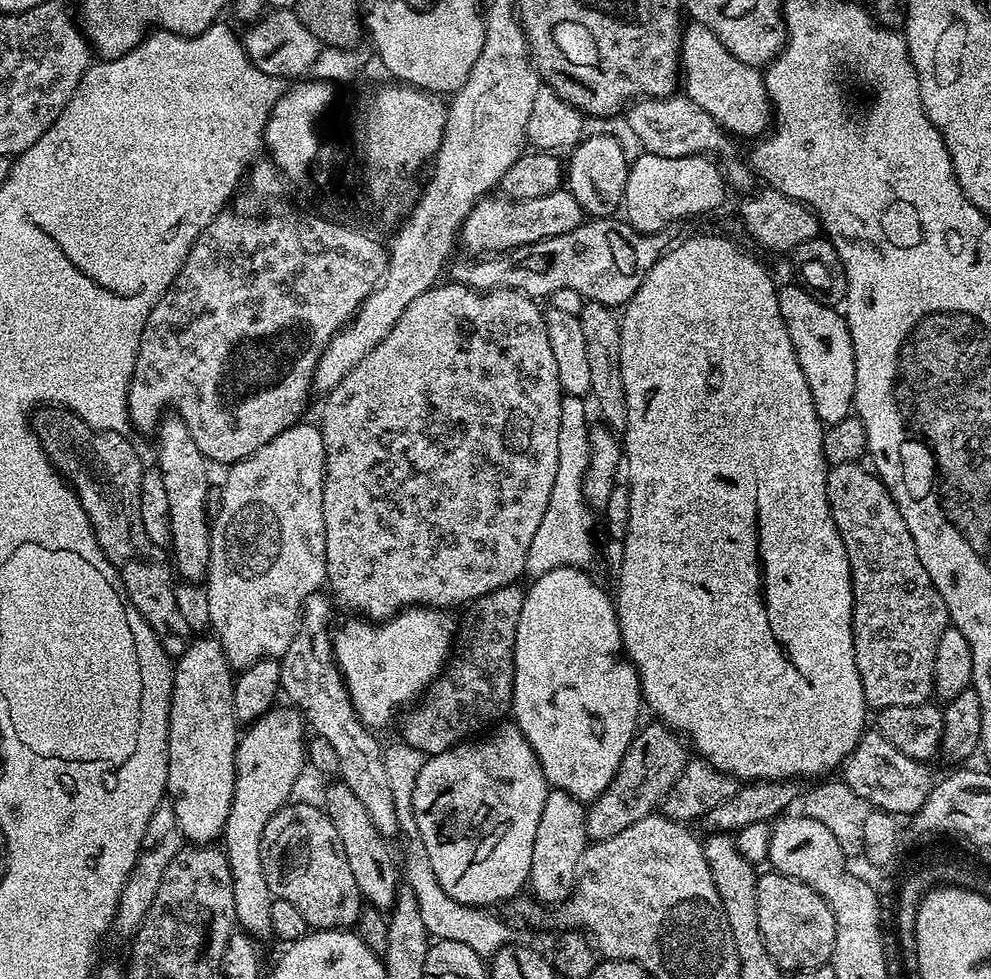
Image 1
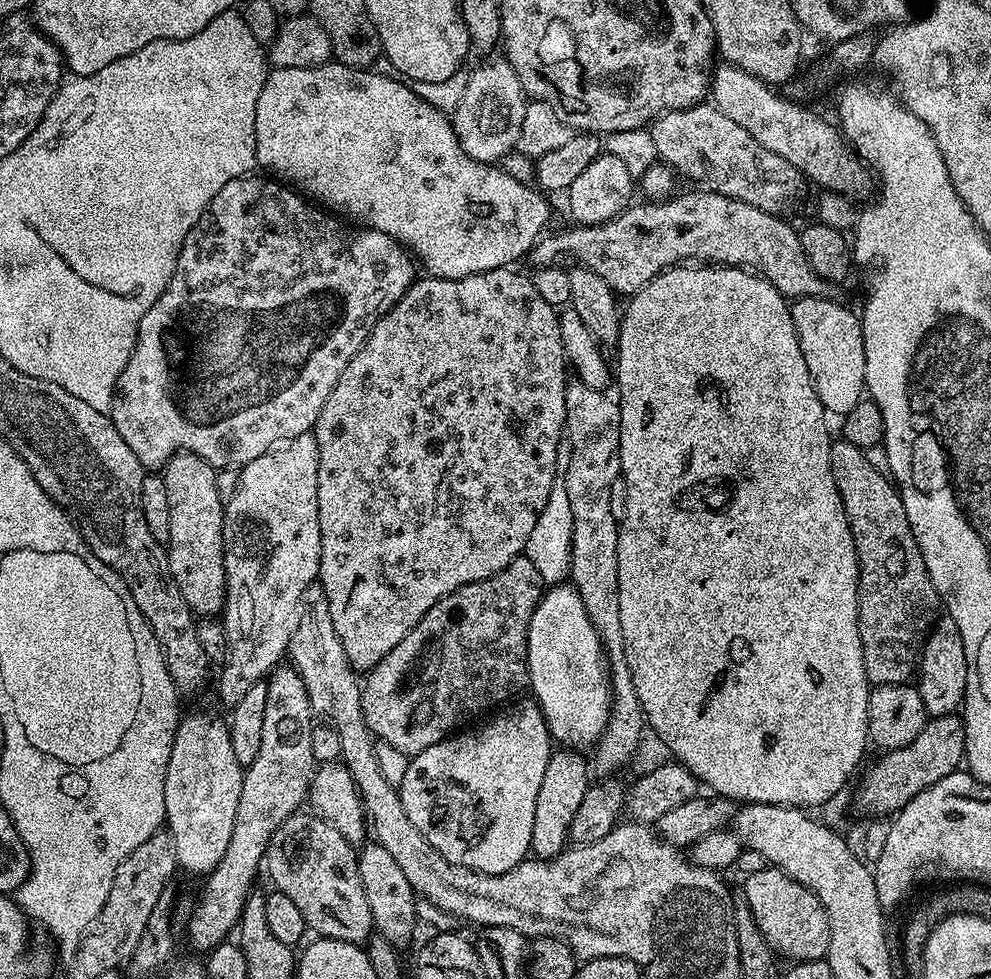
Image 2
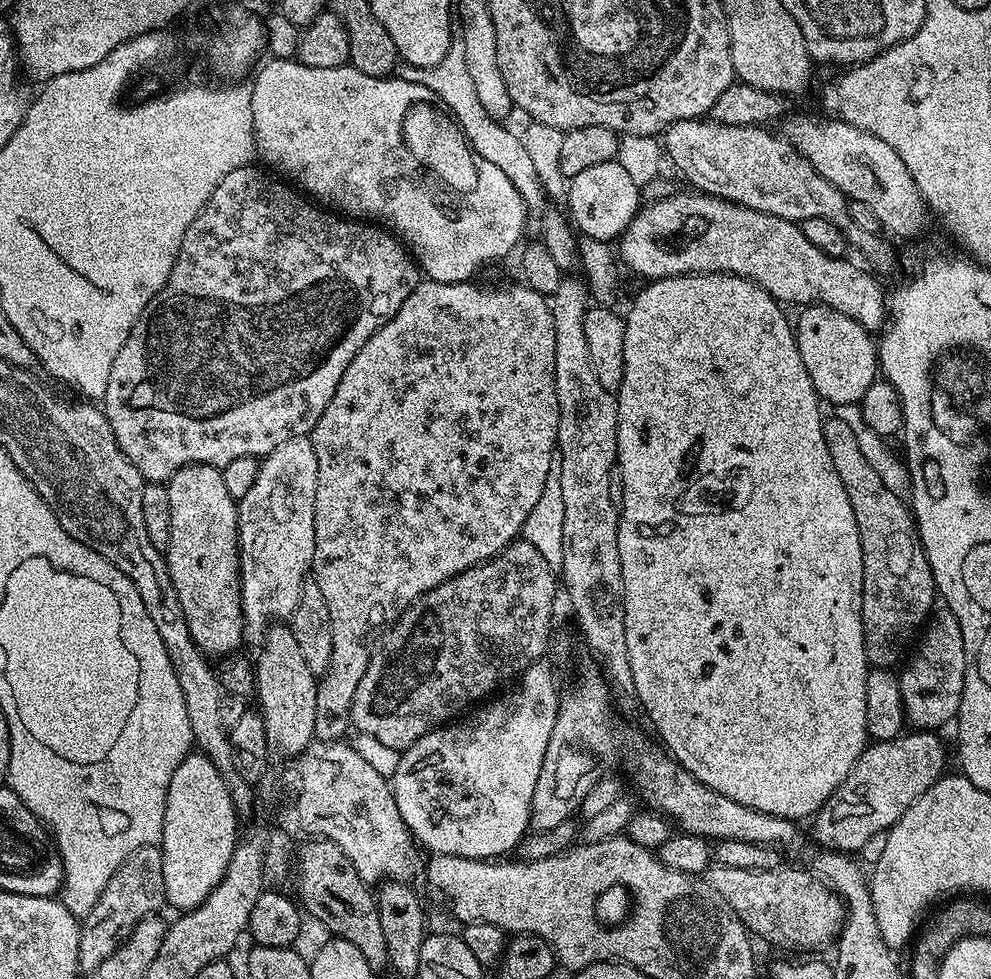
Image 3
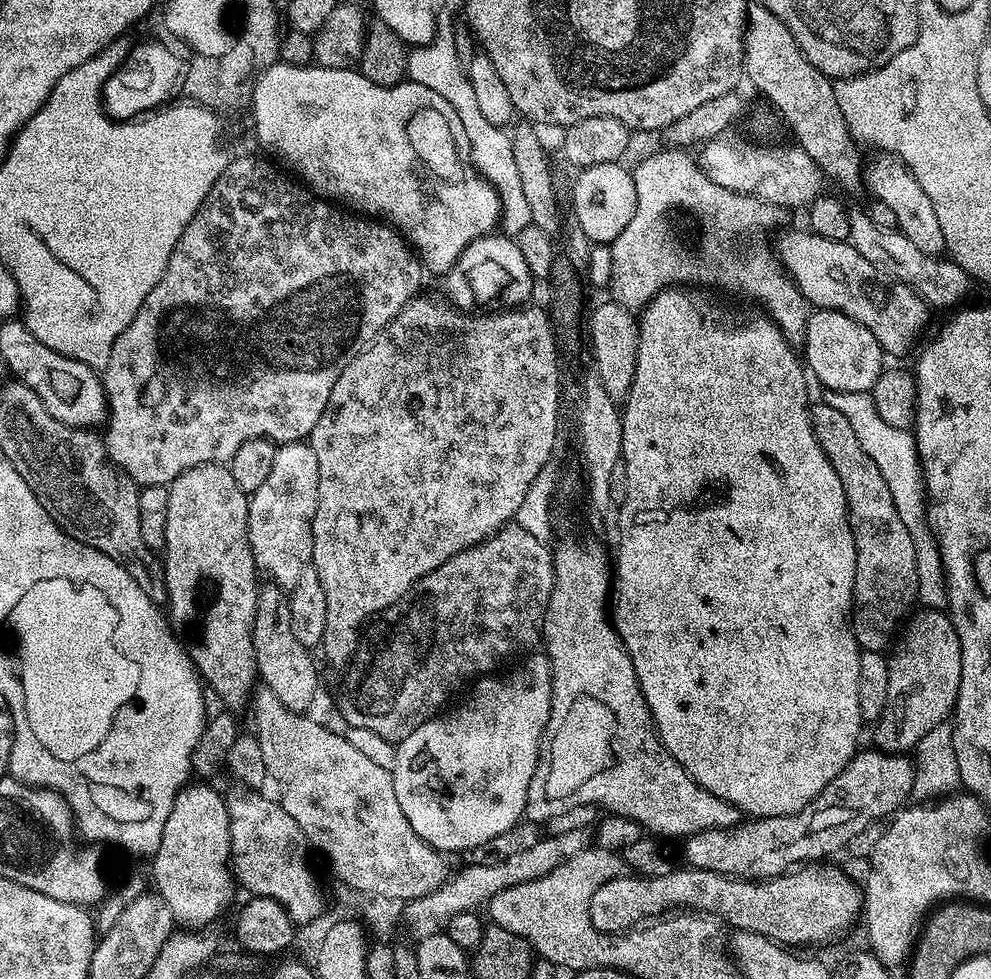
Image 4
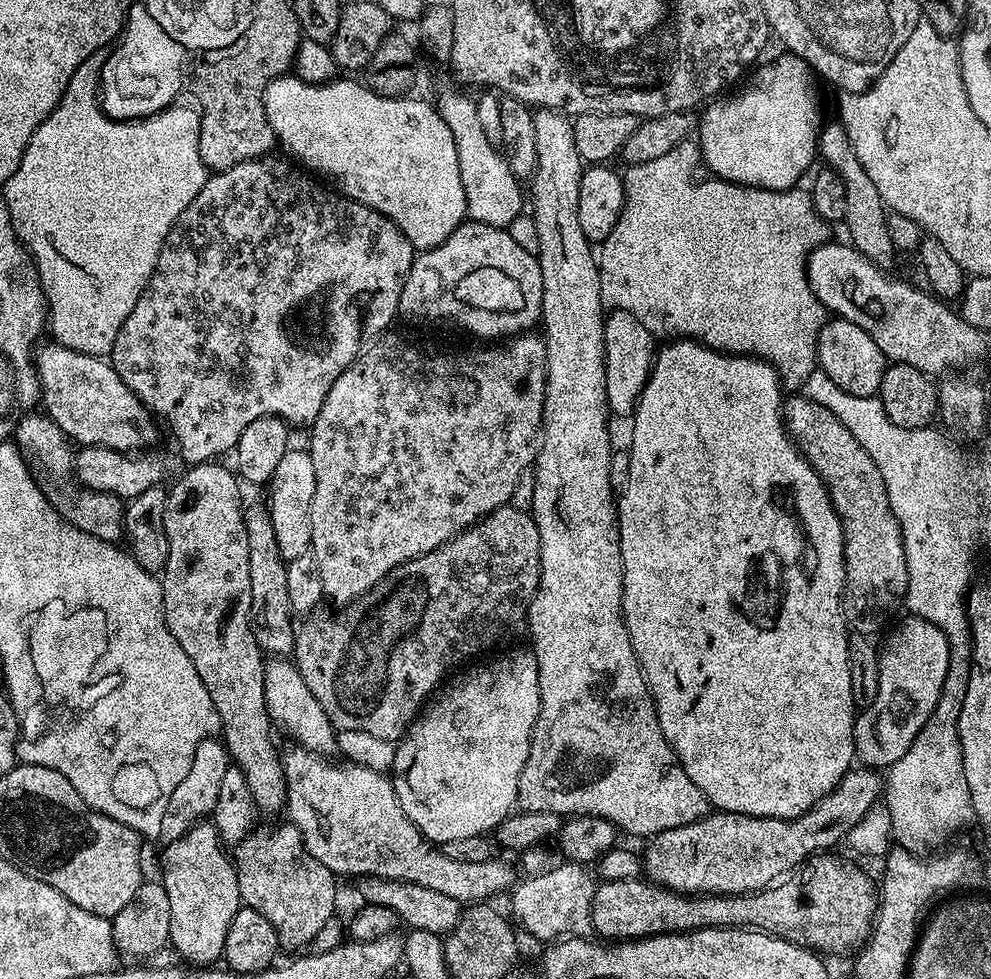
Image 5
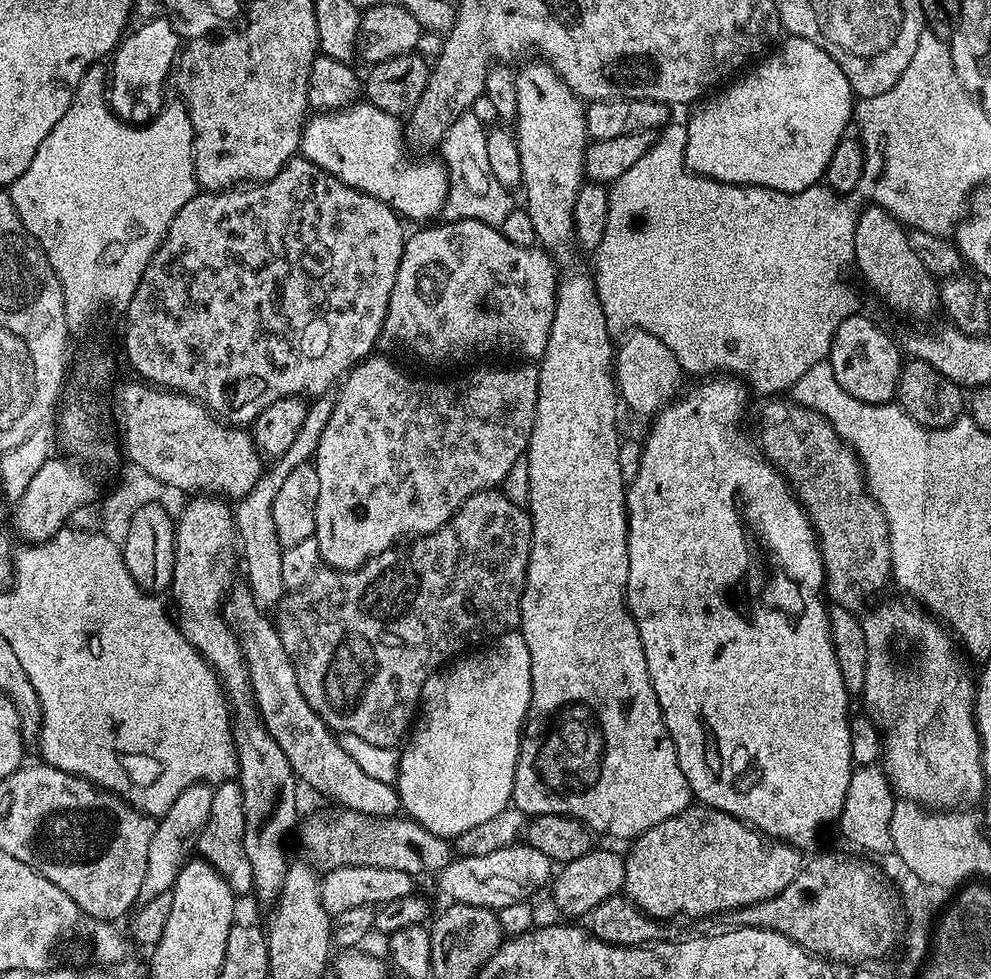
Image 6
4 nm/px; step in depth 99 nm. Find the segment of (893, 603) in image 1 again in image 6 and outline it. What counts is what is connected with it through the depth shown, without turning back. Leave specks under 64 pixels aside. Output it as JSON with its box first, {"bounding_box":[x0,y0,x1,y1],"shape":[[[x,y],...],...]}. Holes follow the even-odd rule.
{"bounding_box":[754,398,892,613],"shape":[[[764,398],[756,408],[754,440],[764,457],[784,473],[816,531],[824,563],[824,590],[835,607],[859,613],[860,607],[892,575],[886,514],[868,493],[856,451],[814,410],[791,398]]]}

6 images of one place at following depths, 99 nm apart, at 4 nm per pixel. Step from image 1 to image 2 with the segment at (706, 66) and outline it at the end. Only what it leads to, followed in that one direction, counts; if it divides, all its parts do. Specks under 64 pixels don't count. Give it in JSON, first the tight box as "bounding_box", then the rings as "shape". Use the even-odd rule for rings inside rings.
{"bounding_box":[710,62,873,198],"shape":[[[720,62],[715,65],[712,73],[710,100],[718,110],[722,110],[722,114],[726,114],[726,118],[738,122],[738,126],[742,126],[742,130],[746,130],[746,134],[750,134],[750,138],[754,138],[754,142],[766,146],[766,150],[778,154],[778,158],[786,158],[786,162],[790,162],[790,166],[799,170],[801,177],[808,179],[809,176],[814,183],[821,184],[819,186],[821,189],[838,192],[849,198],[864,196],[871,188],[873,191],[873,173],[869,171],[864,161],[852,151],[840,130],[833,123],[832,125],[827,124],[822,117],[815,116],[810,109],[803,108],[806,107],[803,103],[785,98],[773,85],[746,74],[741,68],[736,68],[732,64]]]}

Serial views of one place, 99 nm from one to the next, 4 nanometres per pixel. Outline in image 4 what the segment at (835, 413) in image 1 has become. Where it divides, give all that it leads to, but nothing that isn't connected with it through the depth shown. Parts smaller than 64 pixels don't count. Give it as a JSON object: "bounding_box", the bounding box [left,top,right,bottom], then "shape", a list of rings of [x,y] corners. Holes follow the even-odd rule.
{"bounding_box":[802,308,886,392],"shape":[[[817,308],[809,315],[802,347],[807,371],[814,380],[816,375],[821,389],[830,392],[871,392],[874,382],[878,382],[886,367],[886,353],[880,347],[878,338],[874,338],[874,334],[870,334],[862,322],[854,322],[854,318],[838,310]]]}

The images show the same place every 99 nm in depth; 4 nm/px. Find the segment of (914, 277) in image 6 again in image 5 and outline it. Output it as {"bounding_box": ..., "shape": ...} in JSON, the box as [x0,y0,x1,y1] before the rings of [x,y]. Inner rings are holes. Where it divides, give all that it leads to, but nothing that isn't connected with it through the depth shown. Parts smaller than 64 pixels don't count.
{"bounding_box":[818,123,894,266],"shape":[[[825,123],[820,129],[818,156],[827,167],[842,178],[842,186],[846,186],[846,214],[842,221],[848,227],[847,239],[853,248],[863,254],[867,260],[877,266],[888,266],[894,257],[892,239],[888,229],[889,213],[886,211],[884,199],[878,194],[878,186],[870,182],[870,174],[862,170],[862,162],[858,162],[858,154],[854,154],[854,146],[848,137],[848,129],[843,123]]]}

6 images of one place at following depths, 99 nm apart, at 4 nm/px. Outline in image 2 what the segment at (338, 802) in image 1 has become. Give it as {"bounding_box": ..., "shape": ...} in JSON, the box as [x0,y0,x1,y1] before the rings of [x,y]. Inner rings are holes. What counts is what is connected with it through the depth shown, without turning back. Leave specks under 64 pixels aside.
{"bounding_box":[359,842,418,950],"shape":[[[368,842],[359,849],[360,877],[362,878],[362,890],[366,890],[366,902],[370,902],[370,914],[375,931],[386,942],[390,942],[398,950],[412,940],[412,935],[418,929],[416,918],[416,901],[418,895],[411,888],[409,879],[403,874],[403,870],[394,862],[394,857],[377,842]]]}

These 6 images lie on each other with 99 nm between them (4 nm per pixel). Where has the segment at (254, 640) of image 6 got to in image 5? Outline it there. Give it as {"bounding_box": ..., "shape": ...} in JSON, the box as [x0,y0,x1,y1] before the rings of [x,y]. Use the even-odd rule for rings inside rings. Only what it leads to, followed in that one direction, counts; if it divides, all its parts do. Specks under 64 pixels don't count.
{"bounding_box":[264,658,338,754],"shape":[[[272,658],[264,665],[264,697],[268,716],[277,729],[293,736],[295,743],[308,751],[332,754],[338,748],[338,729],[322,710],[318,698],[310,694],[310,686],[302,682],[302,674],[288,658]]]}

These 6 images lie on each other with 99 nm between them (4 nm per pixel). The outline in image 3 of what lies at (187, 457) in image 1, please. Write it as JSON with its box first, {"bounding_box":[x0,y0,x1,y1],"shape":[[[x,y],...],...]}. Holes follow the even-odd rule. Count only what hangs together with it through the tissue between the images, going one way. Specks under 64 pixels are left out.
{"bounding_box":[166,464,246,658],"shape":[[[188,464],[180,468],[166,482],[170,494],[170,542],[166,559],[168,561],[168,576],[174,582],[174,590],[178,590],[178,602],[182,602],[182,614],[186,614],[186,626],[190,626],[190,634],[194,642],[205,656],[217,658],[216,656],[231,657],[243,640],[246,640],[246,625],[244,623],[244,606],[240,601],[240,514],[238,511],[238,500],[231,496],[223,481],[221,469],[212,464]]]}

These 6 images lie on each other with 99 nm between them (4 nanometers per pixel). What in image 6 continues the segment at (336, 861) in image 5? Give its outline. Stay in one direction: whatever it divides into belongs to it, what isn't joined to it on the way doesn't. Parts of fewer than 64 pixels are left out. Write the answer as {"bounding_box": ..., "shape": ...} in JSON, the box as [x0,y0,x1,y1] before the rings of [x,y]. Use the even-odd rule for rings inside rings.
{"bounding_box":[436,842,554,910],"shape":[[[520,842],[510,848],[494,850],[494,854],[486,854],[482,858],[454,858],[448,866],[439,872],[436,880],[438,880],[441,890],[448,896],[447,899],[455,903],[478,905],[483,908],[498,910],[502,906],[514,906],[514,902],[531,901],[532,895],[544,883],[544,887],[549,883],[553,872],[554,862],[550,858],[546,858],[546,854],[542,854],[542,850],[534,850],[528,844]]]}

